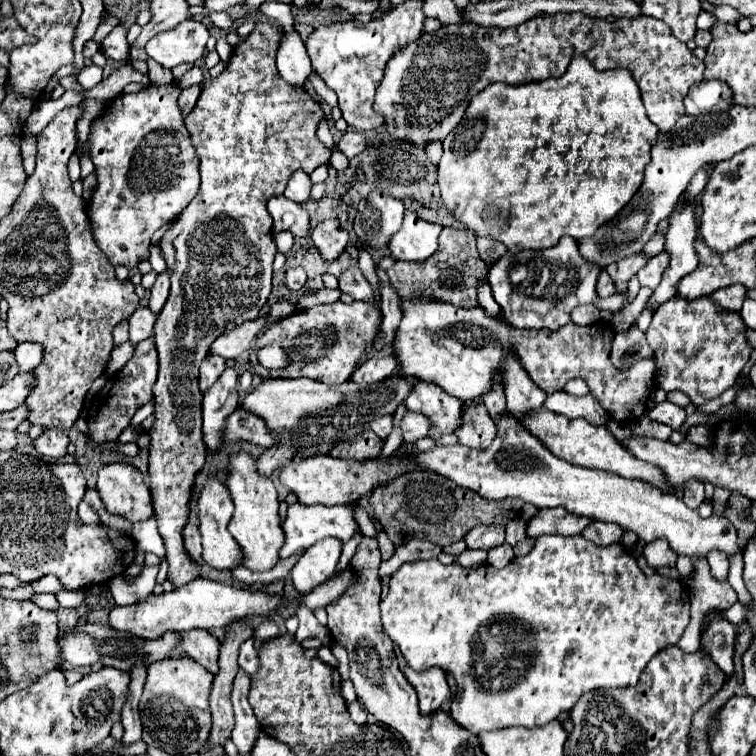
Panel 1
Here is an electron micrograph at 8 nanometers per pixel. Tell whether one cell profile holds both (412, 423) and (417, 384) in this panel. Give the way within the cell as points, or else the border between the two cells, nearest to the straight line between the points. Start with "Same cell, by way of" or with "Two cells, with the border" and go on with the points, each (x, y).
Two cells, with the border (408, 411), (423, 413), (424, 415), (426, 415), (426, 417), (430, 418), (430, 421), (433, 421), (434, 430), (430, 431), (429, 436)

